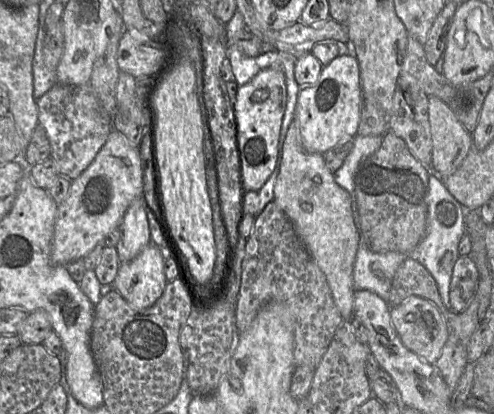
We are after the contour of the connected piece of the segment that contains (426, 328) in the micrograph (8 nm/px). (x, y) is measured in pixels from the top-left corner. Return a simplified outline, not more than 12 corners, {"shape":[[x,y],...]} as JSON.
{"shape":[[409,296],[390,309],[403,345],[435,365],[449,332],[429,300]]}

